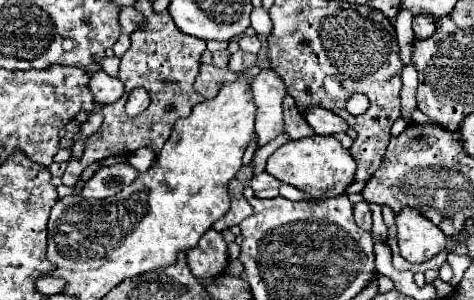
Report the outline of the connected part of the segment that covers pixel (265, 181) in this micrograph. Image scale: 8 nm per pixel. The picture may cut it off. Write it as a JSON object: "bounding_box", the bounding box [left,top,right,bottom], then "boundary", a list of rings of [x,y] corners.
{"bounding_box":[249,173,281,191],"boundary":[[[259,173],[259,175],[255,175],[255,177],[251,179],[249,185],[251,185],[253,191],[263,191],[263,189],[271,189],[271,187],[273,187],[273,189],[279,189],[281,183],[279,183],[275,177],[271,177],[269,173]]]}

